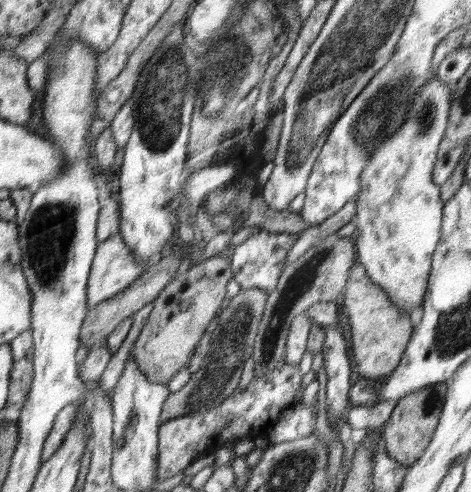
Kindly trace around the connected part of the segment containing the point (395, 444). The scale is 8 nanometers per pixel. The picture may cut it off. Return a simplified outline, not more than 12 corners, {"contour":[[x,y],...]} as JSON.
{"contour":[[446,381],[396,403],[381,436],[404,468],[422,456],[438,426]]}

